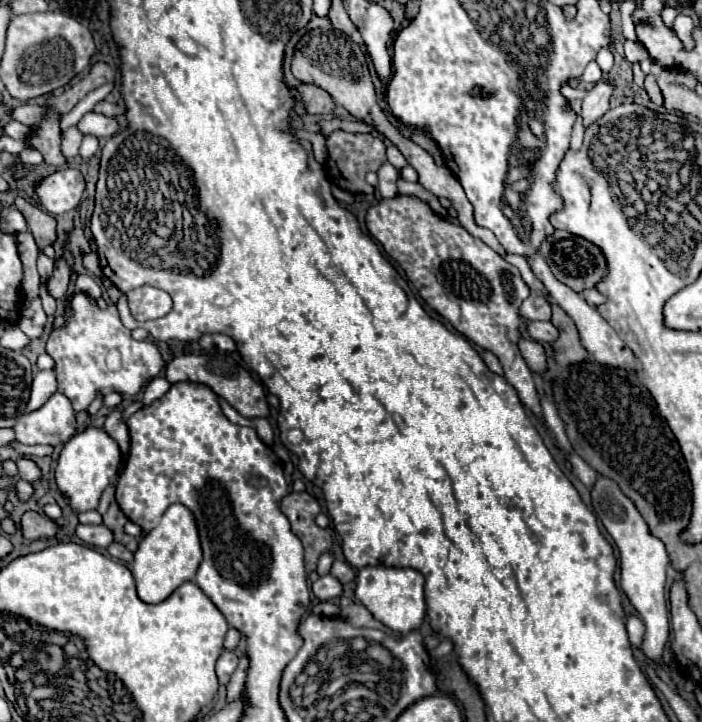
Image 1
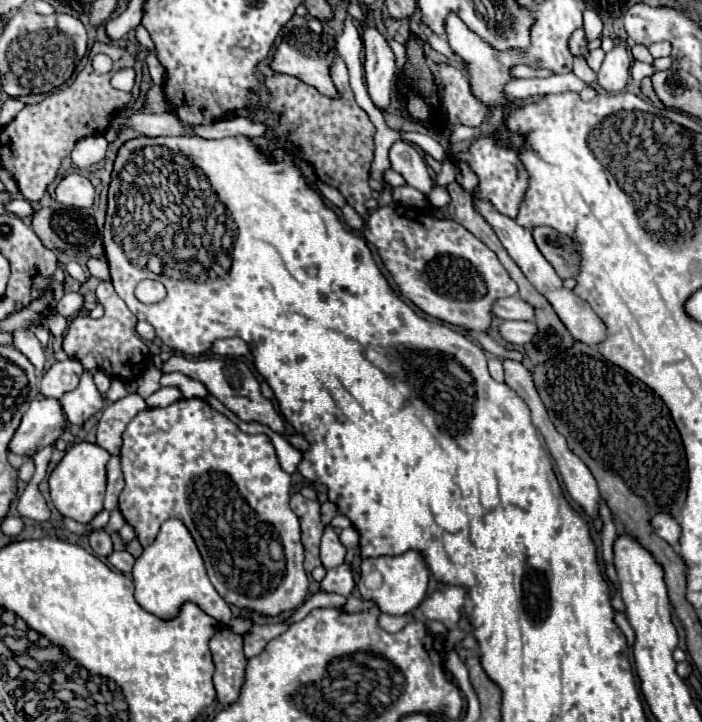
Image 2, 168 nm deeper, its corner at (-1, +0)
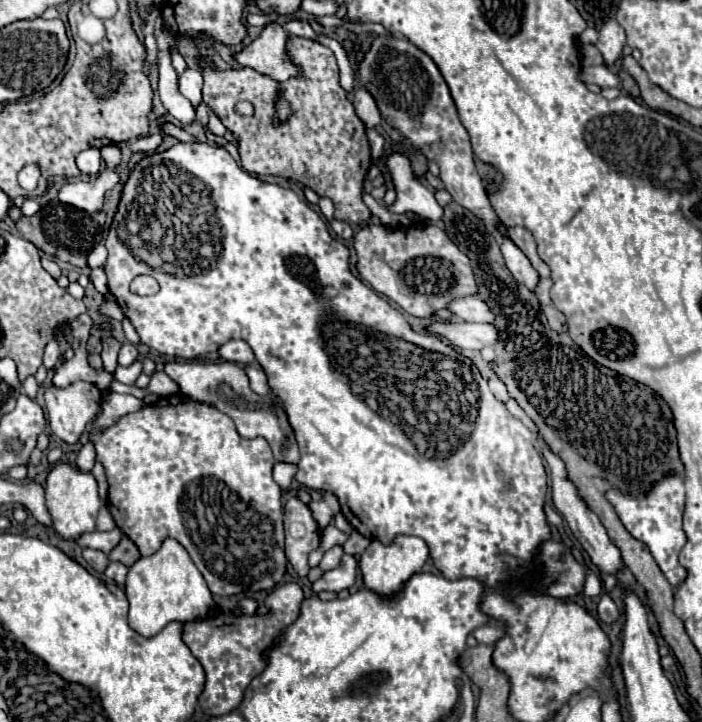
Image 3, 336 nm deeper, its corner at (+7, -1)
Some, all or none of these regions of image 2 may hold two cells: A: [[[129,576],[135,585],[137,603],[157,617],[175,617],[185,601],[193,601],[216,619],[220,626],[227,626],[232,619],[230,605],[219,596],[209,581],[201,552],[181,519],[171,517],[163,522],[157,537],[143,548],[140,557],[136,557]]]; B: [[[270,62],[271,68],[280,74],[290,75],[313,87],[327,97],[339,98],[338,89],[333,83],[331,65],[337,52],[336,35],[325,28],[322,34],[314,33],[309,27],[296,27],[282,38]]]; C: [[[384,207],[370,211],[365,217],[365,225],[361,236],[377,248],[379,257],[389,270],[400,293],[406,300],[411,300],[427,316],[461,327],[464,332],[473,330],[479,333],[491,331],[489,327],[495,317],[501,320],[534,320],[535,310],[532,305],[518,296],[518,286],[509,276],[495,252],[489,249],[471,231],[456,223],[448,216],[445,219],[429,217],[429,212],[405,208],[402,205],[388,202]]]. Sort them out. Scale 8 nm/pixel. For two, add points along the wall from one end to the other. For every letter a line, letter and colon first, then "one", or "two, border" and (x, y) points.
A: one
B: one
C: two, border (517, 295), (501, 297), (493, 305), (495, 316)

